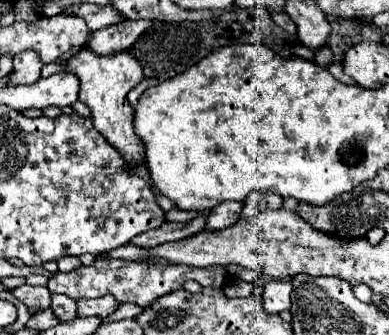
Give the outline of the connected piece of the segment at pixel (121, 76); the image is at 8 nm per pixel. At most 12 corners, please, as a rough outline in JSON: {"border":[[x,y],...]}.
{"border":[[132,51],[72,55],[80,101],[122,157],[144,145],[126,95],[144,75]]}

